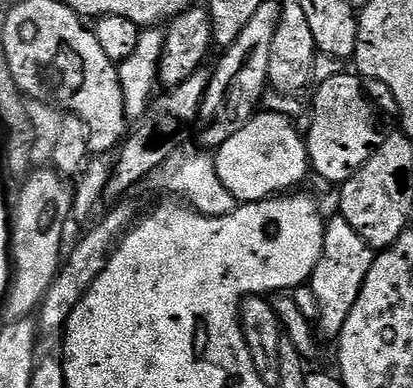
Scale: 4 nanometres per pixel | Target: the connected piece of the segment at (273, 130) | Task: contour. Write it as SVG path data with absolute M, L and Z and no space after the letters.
M269 111L255 112L232 139L219 145L212 160L216 167L216 175L220 175L220 183L232 191L238 191L241 185L250 189L258 189L257 200L289 194L297 190L311 172L310 157L306 153L306 142L303 134L297 133L290 126L289 116Z

